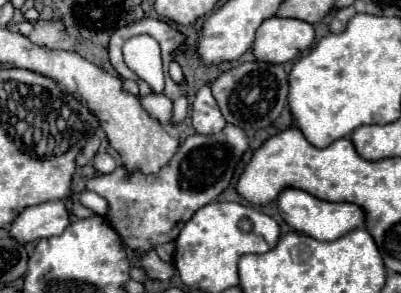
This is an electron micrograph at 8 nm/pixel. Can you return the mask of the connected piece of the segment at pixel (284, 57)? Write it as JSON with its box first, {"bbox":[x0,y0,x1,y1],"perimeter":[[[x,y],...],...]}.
{"bbox":[252,16,314,64],"perimeter":[[[272,16],[260,24],[252,44],[252,54],[260,62],[284,64],[294,60],[314,42],[314,28],[304,20]]]}

